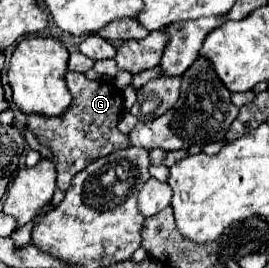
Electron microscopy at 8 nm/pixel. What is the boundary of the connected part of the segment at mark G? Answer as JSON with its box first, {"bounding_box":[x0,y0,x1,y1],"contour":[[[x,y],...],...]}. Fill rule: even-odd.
{"bounding_box":[26,71,128,191],"contour":[[[68,71],[66,87],[72,93],[72,103],[60,117],[44,117],[44,115],[26,115],[26,125],[34,133],[34,137],[48,147],[54,157],[56,173],[58,173],[58,189],[66,191],[70,181],[78,171],[90,165],[98,157],[106,157],[118,149],[128,147],[128,135],[118,131],[118,121],[124,113],[124,97],[122,91],[110,81],[92,81],[82,73]]]}

